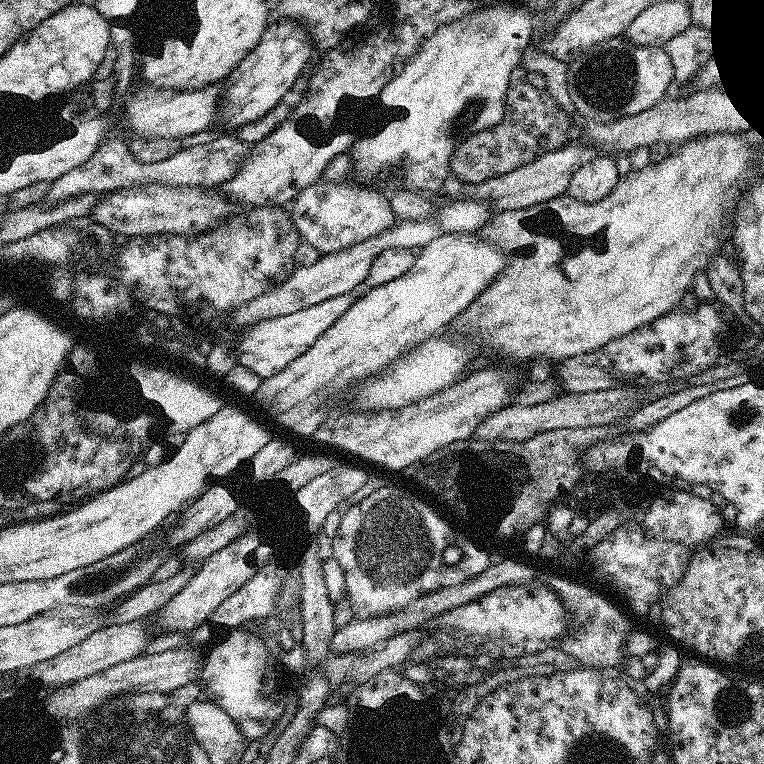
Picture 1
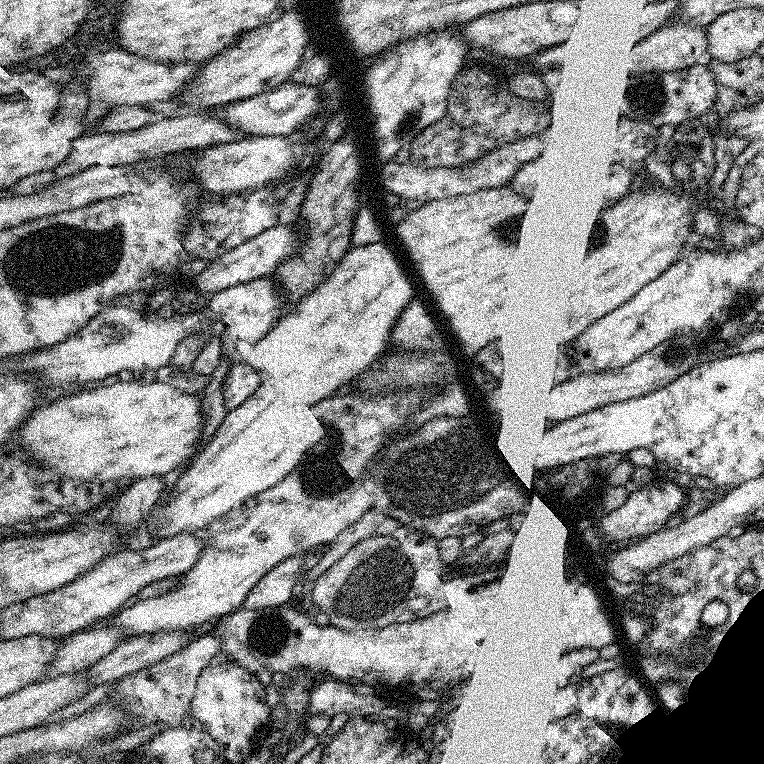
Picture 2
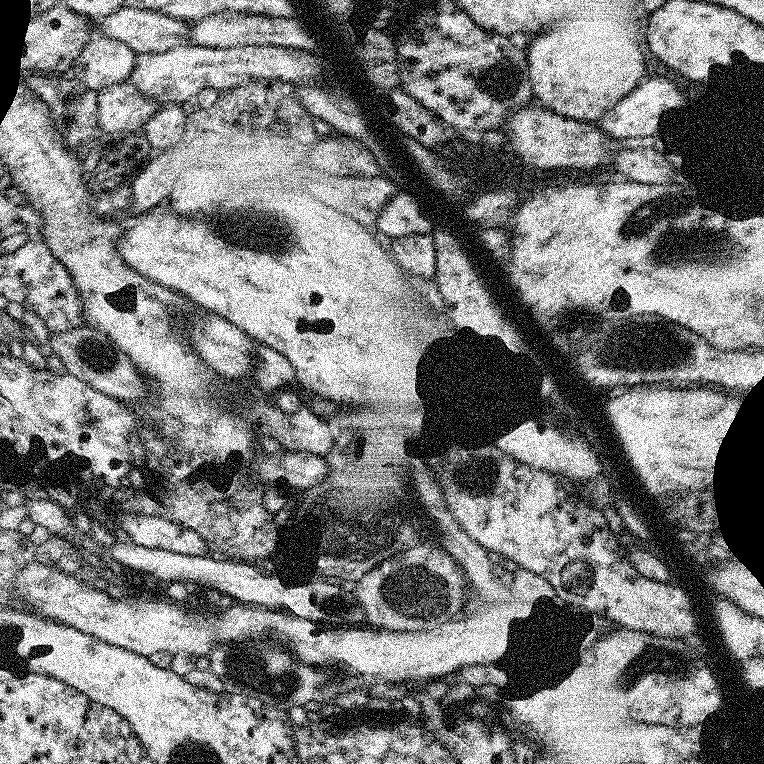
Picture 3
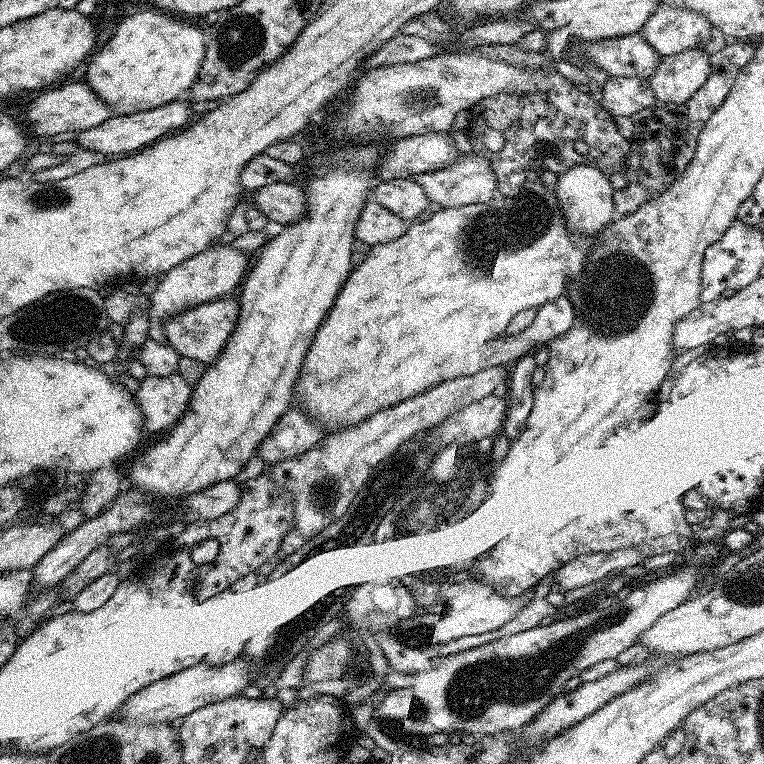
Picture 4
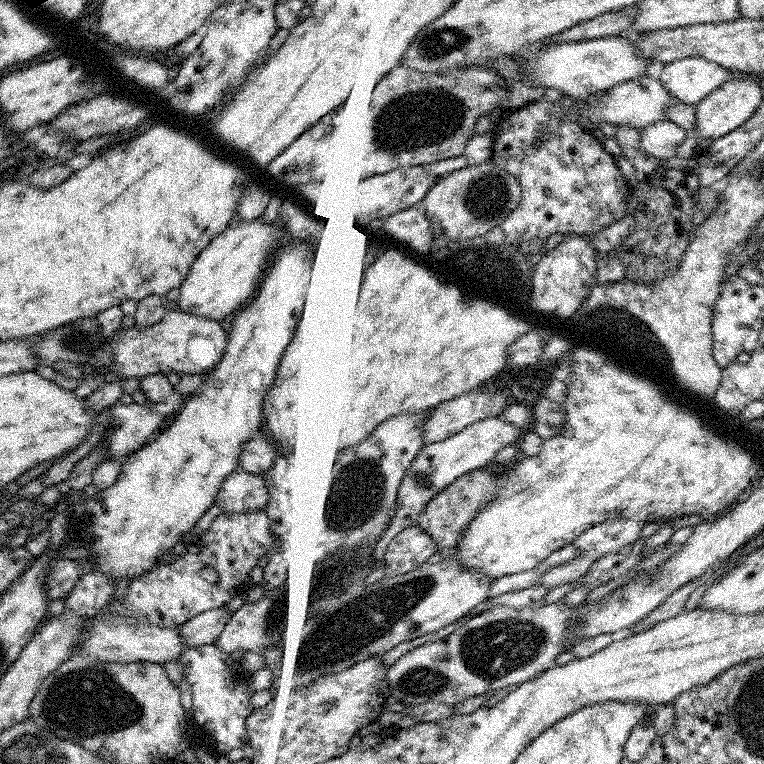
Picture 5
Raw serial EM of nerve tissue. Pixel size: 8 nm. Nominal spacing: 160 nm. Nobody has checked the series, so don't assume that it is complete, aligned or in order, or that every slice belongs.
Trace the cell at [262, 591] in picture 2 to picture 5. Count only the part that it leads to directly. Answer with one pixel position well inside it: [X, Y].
[204, 630]

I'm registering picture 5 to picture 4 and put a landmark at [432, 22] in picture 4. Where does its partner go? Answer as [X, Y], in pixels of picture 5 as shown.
[453, 28]

